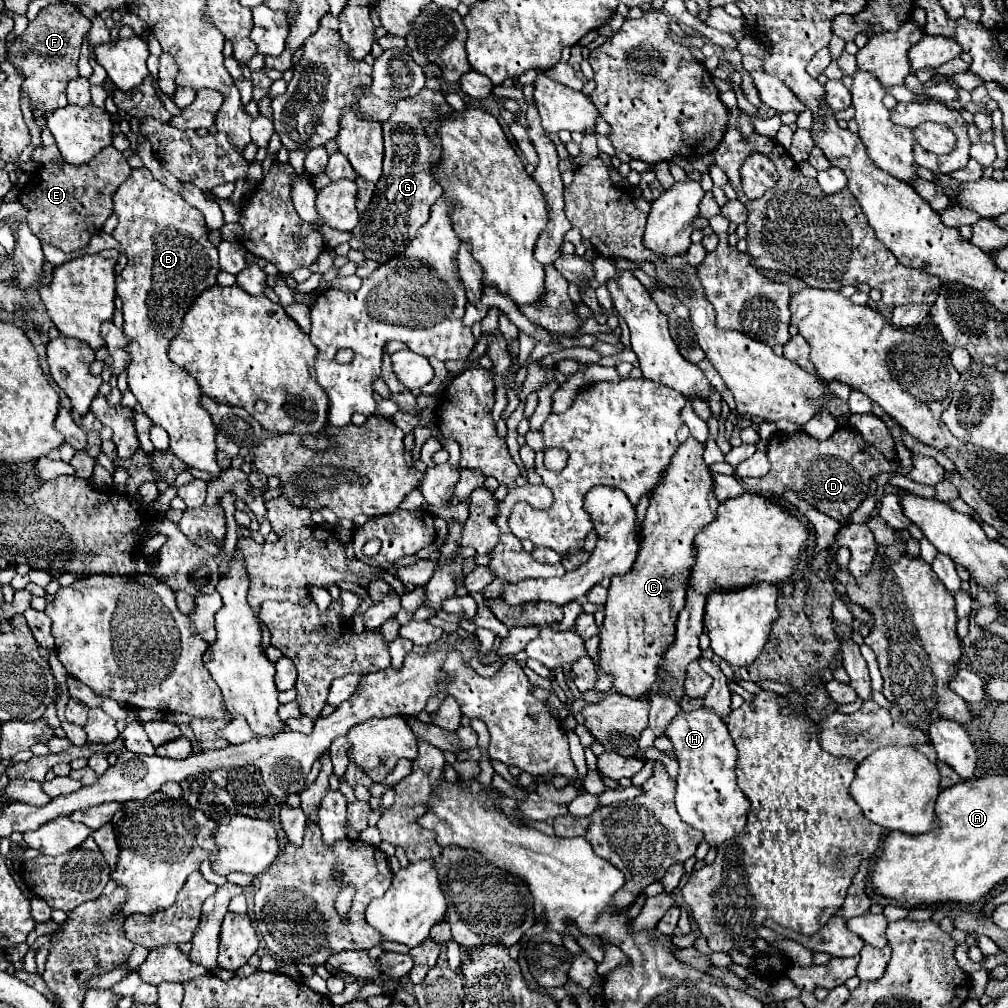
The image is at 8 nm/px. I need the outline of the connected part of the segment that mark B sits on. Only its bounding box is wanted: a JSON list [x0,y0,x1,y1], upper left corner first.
[112,169,220,477]

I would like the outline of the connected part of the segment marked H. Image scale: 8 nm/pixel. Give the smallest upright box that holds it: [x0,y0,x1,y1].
[666,709,750,847]

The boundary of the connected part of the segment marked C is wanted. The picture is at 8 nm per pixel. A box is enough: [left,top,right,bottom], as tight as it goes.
[600,437,718,699]

